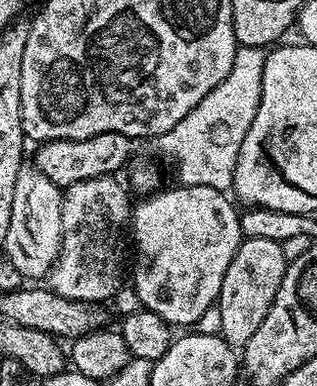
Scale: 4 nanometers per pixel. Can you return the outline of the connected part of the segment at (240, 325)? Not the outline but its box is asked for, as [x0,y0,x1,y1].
[219,238,288,350]

